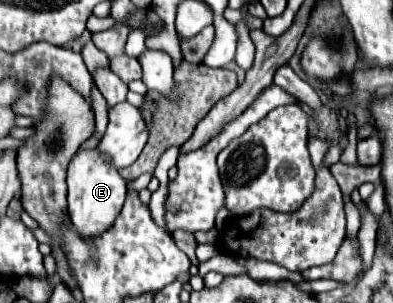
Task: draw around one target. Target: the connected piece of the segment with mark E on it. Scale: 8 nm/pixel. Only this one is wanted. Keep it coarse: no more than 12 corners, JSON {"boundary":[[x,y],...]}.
{"boundary":[[105,155],[69,163],[71,223],[85,241],[121,213],[125,181]]}

